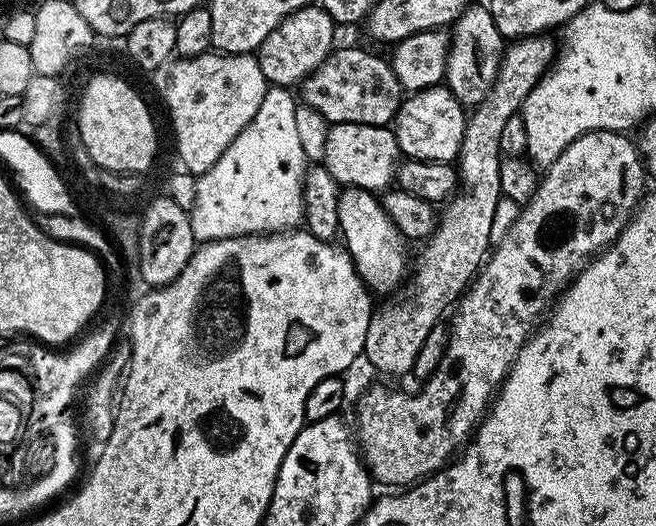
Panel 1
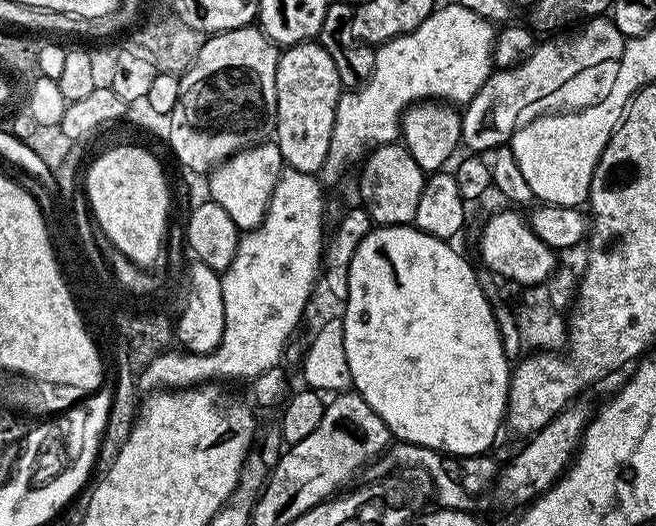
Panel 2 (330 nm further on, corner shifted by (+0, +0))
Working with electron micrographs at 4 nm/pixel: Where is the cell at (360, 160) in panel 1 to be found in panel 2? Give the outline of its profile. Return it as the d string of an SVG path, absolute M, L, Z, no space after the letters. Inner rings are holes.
M400 142L373 147L363 157L363 162L359 203L370 214L373 225L411 225L418 214L418 202L422 198L426 179L426 174L420 169L418 162L414 162L408 149Z

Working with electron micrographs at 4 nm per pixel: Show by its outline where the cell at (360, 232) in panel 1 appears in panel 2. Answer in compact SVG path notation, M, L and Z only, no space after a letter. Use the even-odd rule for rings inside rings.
M390 224L376 226L354 254L354 262L350 262L350 290L348 299L343 301L342 319L346 330L346 362L350 362L352 388L359 392L362 398L386 422L393 437L406 444L421 444L423 448L434 448L441 454L451 454L456 458L471 458L483 456L488 447L496 440L500 432L500 424L505 423L508 410L508 377L510 375L510 358L504 353L503 338L496 324L495 314L487 294L483 292L481 277L476 277L474 269L468 265L464 256L459 256L447 240L439 240L430 234L421 232L415 226L407 224Z

